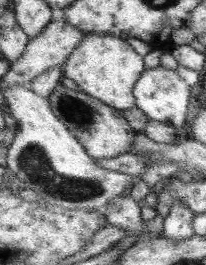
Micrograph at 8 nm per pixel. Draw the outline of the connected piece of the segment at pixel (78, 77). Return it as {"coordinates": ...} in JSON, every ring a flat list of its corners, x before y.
{"coordinates":[[87,34,80,47,68,58,63,73,80,87,81,92,124,112,137,106,135,88,146,70,144,56,136,53,121,36]]}

